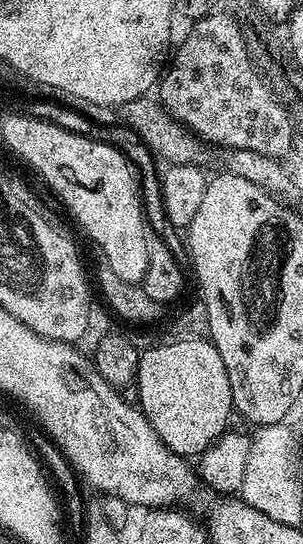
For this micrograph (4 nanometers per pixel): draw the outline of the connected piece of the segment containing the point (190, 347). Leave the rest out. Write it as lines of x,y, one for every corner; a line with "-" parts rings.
169,340
164,343
141,352
135,381
139,407
147,422
151,422
155,434
159,434
161,441
171,451
186,458
197,458
230,427
229,415
232,417
235,412
231,398
231,382
227,378
227,370
223,367
223,358
219,358
219,350
215,350
212,340

